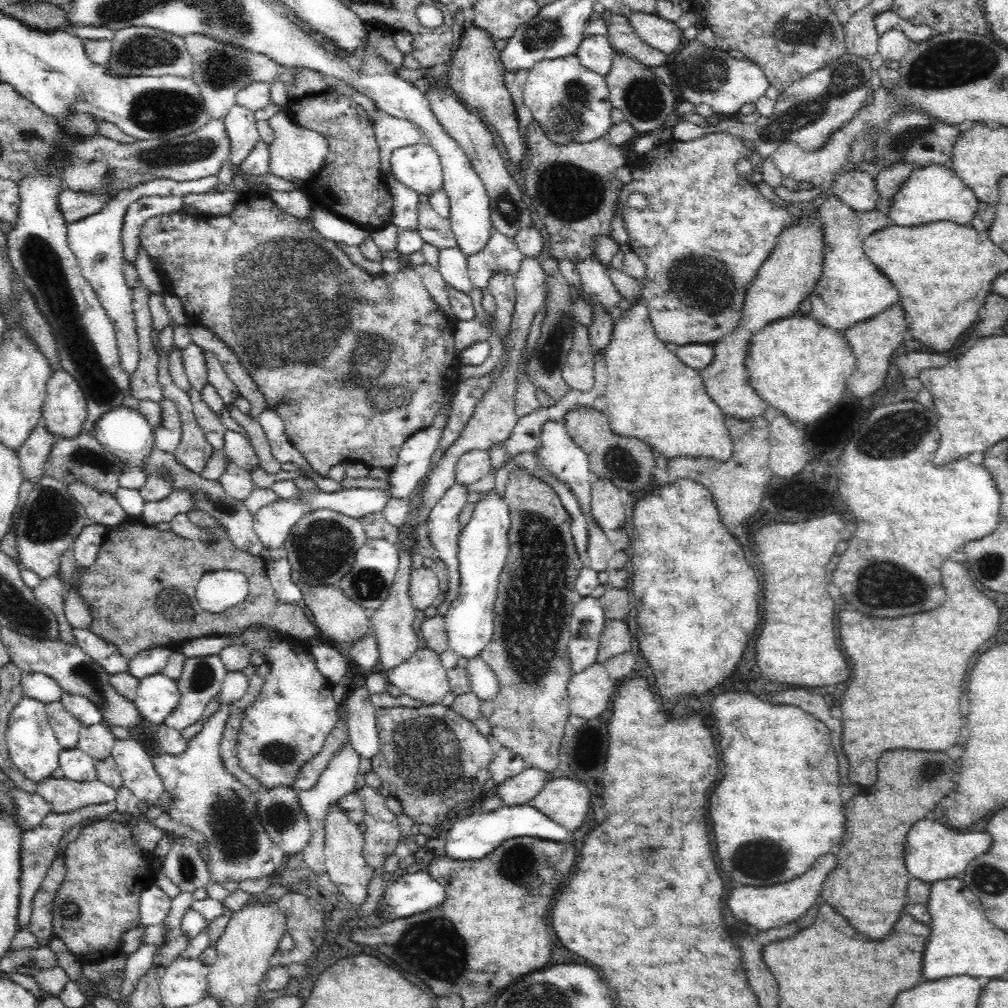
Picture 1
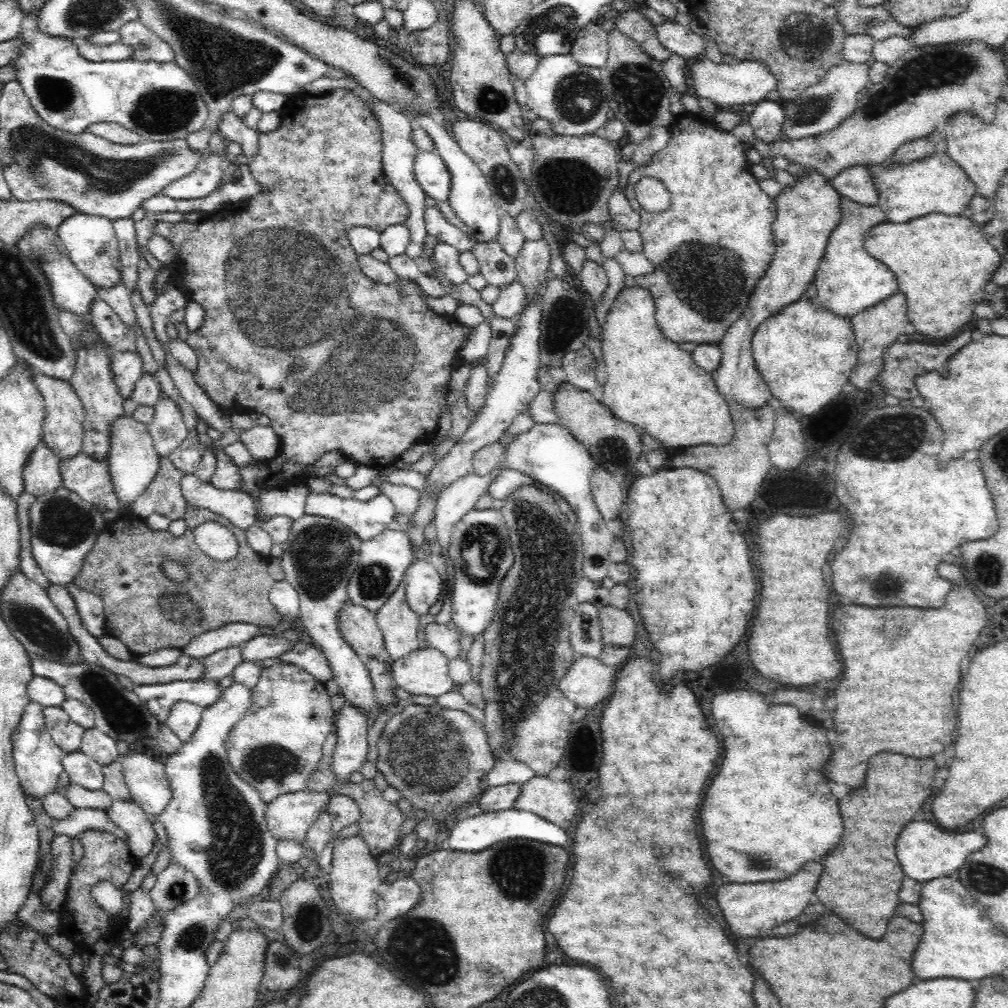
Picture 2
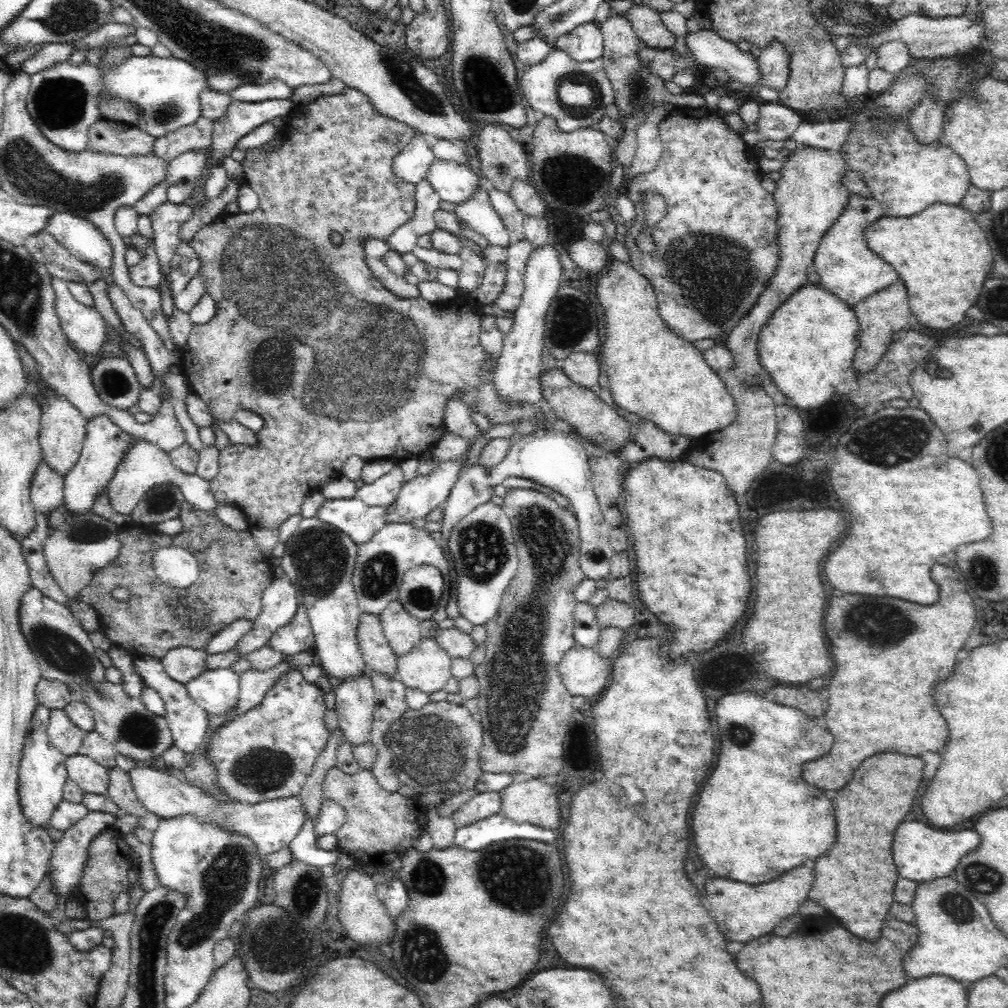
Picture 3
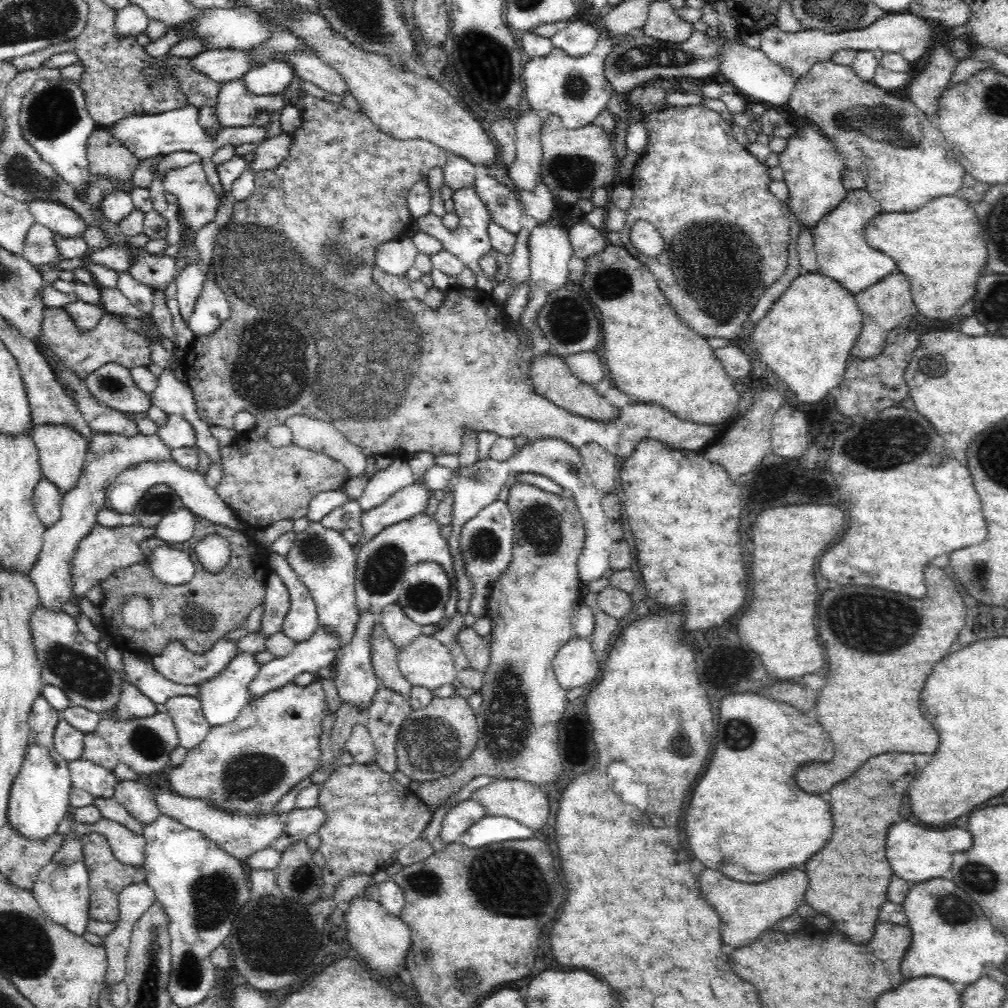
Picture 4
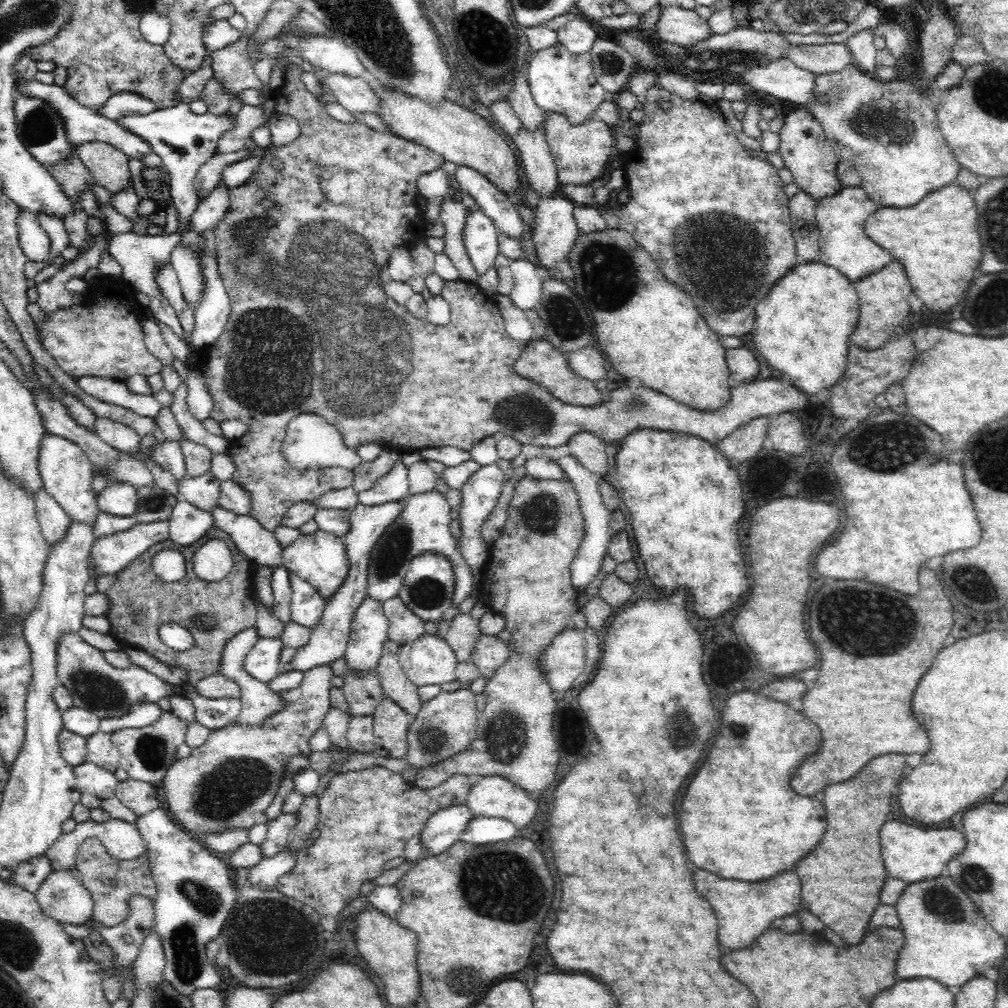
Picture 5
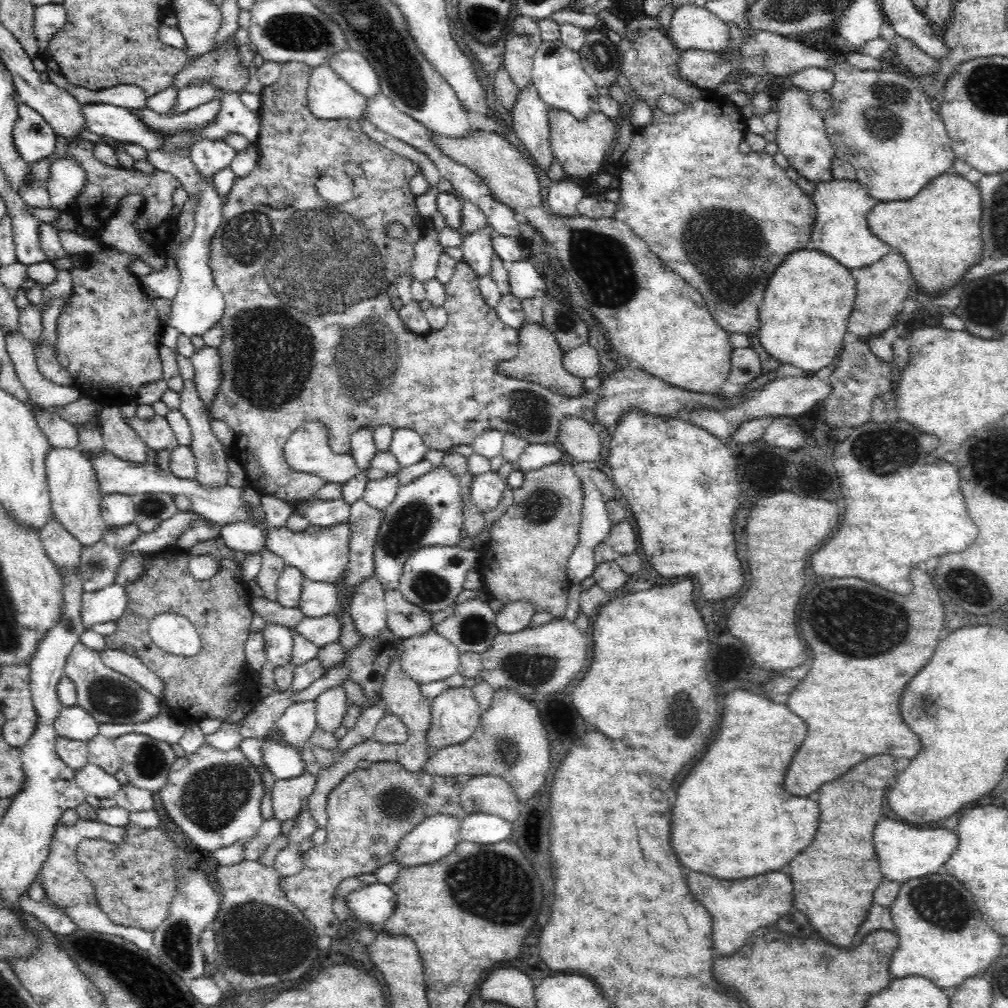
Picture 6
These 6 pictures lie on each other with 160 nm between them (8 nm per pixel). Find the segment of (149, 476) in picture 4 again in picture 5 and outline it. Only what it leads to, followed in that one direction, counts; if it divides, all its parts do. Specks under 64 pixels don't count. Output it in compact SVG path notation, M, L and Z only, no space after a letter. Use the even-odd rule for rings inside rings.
M110 484L97 496L101 512L114 517L132 517L138 505L137 490L130 484ZM216 507L211 514L215 527L230 535L238 551L243 552L258 566L282 564L282 547L273 531L264 528L258 520L248 516L237 516L228 509Z

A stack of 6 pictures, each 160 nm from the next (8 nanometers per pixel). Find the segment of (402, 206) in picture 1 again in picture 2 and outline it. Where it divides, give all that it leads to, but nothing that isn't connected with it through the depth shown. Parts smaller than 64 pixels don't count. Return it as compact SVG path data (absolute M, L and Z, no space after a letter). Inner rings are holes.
M327 74L326 76L323 76L322 78L319 78L310 84L304 85L301 92L310 95L316 95L318 93L334 90L334 88L342 88L342 86L345 86L345 88L351 88L353 93L358 98L361 98L362 100L365 100L365 102L369 102L369 104L371 104L371 109L379 120L383 132L382 168L384 176L395 189L395 191L404 199L405 204L408 204L409 206L412 206L414 209L416 209L414 213L410 214L410 218L404 222L404 226L409 228L411 241L414 242L414 244L423 247L427 230L425 227L425 221L420 216L420 209L424 207L425 192L418 184L413 169L414 159L422 151L416 147L415 142L413 142L413 138L411 138L411 132L414 126L413 119L408 115L404 115L404 113L400 113L400 111L396 111L396 109L392 109L390 105L386 105L386 103L379 101L376 99L376 97L370 96L370 92L360 87L360 85L358 85L358 83L356 83L352 77L348 76L341 78L340 80L334 80L330 79Z

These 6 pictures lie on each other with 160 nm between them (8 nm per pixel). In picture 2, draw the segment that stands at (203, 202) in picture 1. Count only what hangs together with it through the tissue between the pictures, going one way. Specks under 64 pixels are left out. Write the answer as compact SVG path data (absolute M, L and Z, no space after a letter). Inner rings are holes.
M207 152L192 168L192 172L170 182L168 186L162 188L161 193L174 200L204 198L210 192L214 192L214 188L224 177L224 172L231 162L232 158L226 152L222 154Z

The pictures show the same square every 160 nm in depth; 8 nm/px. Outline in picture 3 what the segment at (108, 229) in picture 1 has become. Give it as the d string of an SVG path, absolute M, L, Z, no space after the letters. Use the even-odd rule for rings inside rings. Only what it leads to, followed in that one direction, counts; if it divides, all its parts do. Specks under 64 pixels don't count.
M53 211L46 218L45 229L67 248L72 256L97 267L97 270L101 271L101 278L105 278L108 284L113 283L111 244L92 221L68 212ZM125 358L102 360L91 370L90 377L104 403L121 410L139 405L141 385Z

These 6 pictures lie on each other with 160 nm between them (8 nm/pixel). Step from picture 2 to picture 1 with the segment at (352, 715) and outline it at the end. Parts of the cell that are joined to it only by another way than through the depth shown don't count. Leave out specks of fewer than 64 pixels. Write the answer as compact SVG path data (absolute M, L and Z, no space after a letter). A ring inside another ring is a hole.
M348 738L342 748L334 752L318 782L308 790L296 789L298 807L306 821L324 824L329 806L346 794L356 792L356 776L360 774L358 765L361 756L354 750Z

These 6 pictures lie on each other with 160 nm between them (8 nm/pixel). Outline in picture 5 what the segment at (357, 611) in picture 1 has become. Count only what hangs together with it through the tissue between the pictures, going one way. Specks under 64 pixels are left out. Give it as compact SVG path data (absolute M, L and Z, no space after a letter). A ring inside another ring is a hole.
M390 639L385 641L382 654L377 660L376 671L380 677L380 684L386 699L406 711L414 719L423 707L423 700L417 687L405 675L399 663L400 645Z

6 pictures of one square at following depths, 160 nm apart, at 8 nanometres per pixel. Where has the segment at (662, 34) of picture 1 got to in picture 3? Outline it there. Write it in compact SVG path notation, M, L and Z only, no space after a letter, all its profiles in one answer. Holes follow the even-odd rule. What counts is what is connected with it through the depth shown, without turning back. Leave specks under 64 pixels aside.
M700 29L687 34L687 47L704 69L723 70L729 79L742 84L756 84L759 73L759 57L750 51L742 51L736 43L716 36L715 32Z

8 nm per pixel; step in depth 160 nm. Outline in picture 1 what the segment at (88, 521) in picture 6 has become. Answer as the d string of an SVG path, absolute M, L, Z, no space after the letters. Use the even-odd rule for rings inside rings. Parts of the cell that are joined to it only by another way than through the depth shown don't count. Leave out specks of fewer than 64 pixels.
M62 368L53 372L47 381L47 396L41 417L45 428L56 441L73 439L83 432L87 404L79 382Z

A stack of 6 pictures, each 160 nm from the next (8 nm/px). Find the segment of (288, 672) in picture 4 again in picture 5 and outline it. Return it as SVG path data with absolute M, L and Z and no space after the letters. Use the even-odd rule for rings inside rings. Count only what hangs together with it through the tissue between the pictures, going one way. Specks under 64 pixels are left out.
M404 501L386 502L386 504L378 506L366 506L358 503L354 510L349 512L349 529L342 536L349 562L346 578L344 578L343 584L340 584L335 594L326 602L327 605L320 617L319 624L316 624L316 627L313 628L312 638L310 638L308 644L299 647L297 653L288 664L279 666L279 674L292 670L304 672L310 670L310 668L322 666L322 664L331 664L334 660L344 657L354 613L356 608L362 604L362 600L366 598L368 592L367 576L372 549L377 541L380 540L384 530L403 511L405 503Z

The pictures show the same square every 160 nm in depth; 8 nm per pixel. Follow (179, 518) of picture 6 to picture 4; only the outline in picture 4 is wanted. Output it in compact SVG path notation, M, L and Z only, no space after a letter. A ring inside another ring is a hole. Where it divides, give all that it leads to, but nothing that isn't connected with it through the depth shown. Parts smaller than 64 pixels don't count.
M134 522L132 525L121 527L104 527L93 525L92 530L78 544L69 561L69 570L73 576L73 598L80 600L80 596L96 585L100 585L119 568L136 564L145 560L140 550L140 543L155 536L155 526L145 527Z

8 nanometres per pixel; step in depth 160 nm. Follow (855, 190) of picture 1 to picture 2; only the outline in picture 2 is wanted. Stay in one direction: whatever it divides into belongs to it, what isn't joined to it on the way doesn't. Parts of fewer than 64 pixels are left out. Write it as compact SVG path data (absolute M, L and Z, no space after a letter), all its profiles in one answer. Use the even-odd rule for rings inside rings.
M860 164L844 168L831 180L831 185L841 194L858 204L872 206L878 202L874 179L866 167Z

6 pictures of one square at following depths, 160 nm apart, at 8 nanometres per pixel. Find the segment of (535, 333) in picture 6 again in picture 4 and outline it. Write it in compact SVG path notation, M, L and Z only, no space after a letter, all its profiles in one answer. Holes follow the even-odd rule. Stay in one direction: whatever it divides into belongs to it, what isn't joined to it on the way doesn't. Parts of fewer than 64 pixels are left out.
M552 352L542 354L541 356L533 356L528 377L538 394L543 395L544 398L547 398L556 406L564 408L567 412L572 413L572 415L600 420L606 423L619 418L619 408L615 408L612 404L608 403L606 398L598 393L594 385L586 384L584 381L574 377L565 360Z

